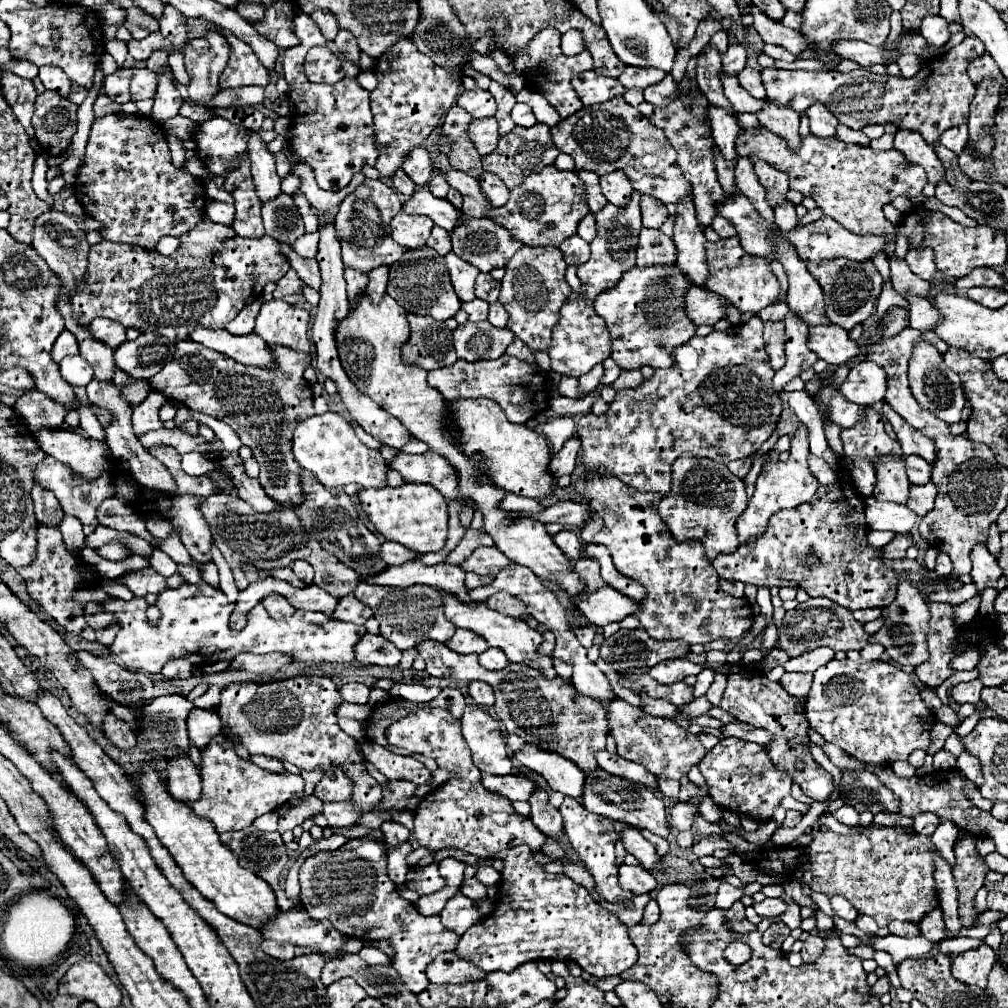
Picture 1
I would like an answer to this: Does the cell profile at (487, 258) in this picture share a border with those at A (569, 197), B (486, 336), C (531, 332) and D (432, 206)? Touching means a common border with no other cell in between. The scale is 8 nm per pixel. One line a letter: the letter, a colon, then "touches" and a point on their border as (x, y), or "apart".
A: touches (504, 229)
B: apart
C: touches (512, 255)
D: touches (458, 222)

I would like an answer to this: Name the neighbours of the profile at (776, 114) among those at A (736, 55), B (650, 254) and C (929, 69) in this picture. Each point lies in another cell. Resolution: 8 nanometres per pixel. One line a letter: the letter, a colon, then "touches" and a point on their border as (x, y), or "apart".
A: apart
B: apart
C: touches (783, 105)

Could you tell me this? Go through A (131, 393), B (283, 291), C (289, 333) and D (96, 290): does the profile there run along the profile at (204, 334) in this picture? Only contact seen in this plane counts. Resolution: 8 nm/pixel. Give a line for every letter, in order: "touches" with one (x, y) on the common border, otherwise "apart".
A: apart
B: apart
C: touches (260, 336)
D: touches (205, 326)

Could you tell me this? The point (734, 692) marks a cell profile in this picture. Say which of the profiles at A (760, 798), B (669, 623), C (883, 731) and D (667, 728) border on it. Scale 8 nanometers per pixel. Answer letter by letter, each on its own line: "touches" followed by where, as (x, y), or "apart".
A: touches (778, 766)
B: apart
C: touches (806, 719)
D: apart

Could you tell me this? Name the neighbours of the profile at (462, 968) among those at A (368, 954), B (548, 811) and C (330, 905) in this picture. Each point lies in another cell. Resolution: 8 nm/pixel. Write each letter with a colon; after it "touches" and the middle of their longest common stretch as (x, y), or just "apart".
A: apart
B: apart
C: touches (431, 961)

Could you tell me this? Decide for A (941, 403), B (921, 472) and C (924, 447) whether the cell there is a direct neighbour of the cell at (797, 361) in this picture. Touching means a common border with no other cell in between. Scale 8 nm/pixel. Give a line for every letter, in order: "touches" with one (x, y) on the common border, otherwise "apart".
A: apart
B: apart
C: apart

